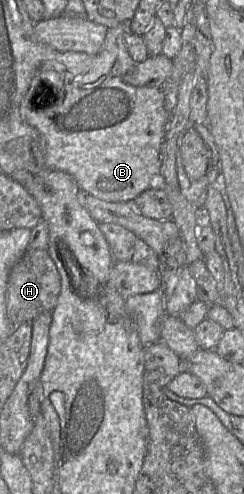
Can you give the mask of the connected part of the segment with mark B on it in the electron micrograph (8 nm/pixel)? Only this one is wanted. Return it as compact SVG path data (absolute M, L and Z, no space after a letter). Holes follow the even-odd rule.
M128 24L109 29L103 48L94 58L92 68L74 81L66 81L66 86L41 86L44 82L35 78L27 88L20 105L22 119L36 129L45 140L45 165L50 169L70 174L82 191L107 202L133 202L151 187L164 187L165 181L159 173L163 142L171 116L165 108L162 89L136 87L125 81L128 72L136 65L125 43L128 32ZM40 87L47 88L40 92L42 100L52 89L55 90L54 96L45 103L34 101Z

